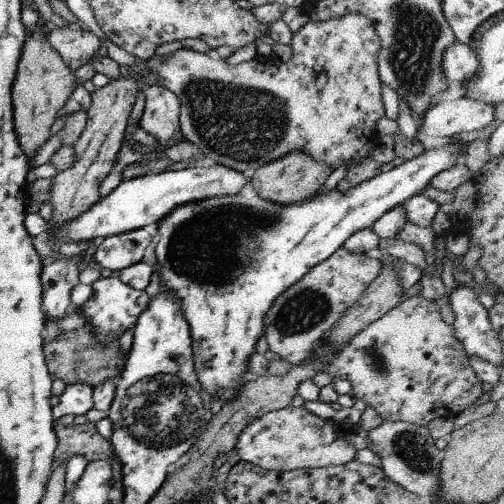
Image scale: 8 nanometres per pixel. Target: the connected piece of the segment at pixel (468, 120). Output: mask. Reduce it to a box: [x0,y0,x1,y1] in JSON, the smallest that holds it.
[419,96,494,138]

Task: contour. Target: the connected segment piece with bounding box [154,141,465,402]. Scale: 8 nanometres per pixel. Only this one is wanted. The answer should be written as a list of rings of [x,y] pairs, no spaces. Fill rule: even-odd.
[[[459,141],[445,144],[437,150],[427,150],[423,154],[403,162],[400,166],[394,167],[389,172],[381,172],[379,175],[365,180],[355,187],[351,187],[345,191],[339,191],[335,188],[325,192],[325,194],[318,194],[313,197],[303,200],[301,203],[292,203],[291,205],[277,205],[276,203],[268,202],[268,200],[261,199],[259,196],[253,196],[251,200],[242,198],[239,194],[230,195],[225,197],[212,197],[206,200],[199,200],[188,204],[177,206],[165,216],[157,226],[157,234],[159,240],[155,242],[155,264],[157,266],[157,273],[161,280],[161,286],[166,289],[171,289],[180,299],[181,311],[184,320],[189,324],[190,334],[192,337],[192,356],[194,359],[194,368],[197,374],[197,379],[202,387],[202,392],[210,395],[211,402],[213,396],[222,394],[222,401],[225,402],[230,399],[238,389],[244,384],[245,379],[249,377],[247,374],[247,358],[255,352],[255,342],[262,336],[263,333],[263,316],[269,309],[269,306],[275,301],[275,298],[285,289],[289,288],[298,282],[313,266],[319,262],[326,260],[333,252],[336,252],[344,241],[352,236],[355,232],[371,229],[372,225],[381,217],[384,216],[389,210],[395,206],[404,204],[409,198],[419,195],[429,184],[430,180],[439,172],[452,168],[457,162],[464,158],[465,144]]]

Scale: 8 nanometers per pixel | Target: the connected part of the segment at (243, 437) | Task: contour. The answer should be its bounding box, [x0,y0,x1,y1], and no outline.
[234,406,356,471]

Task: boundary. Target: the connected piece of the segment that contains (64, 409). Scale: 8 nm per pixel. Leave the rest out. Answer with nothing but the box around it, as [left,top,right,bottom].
[51,382,93,419]

